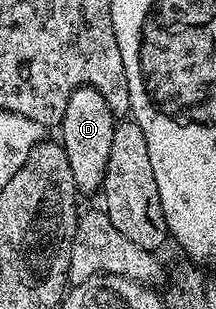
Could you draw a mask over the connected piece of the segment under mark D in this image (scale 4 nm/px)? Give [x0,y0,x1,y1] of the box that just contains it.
[60,85,116,194]

